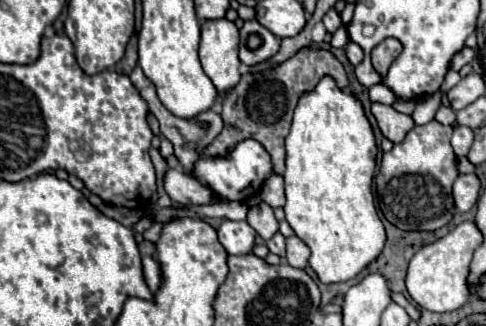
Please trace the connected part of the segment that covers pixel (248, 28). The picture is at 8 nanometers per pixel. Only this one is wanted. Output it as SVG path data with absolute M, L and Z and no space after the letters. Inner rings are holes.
M249 20L241 26L241 44L239 58L247 66L255 66L267 58L271 58L279 50L279 40L265 26L255 20Z

